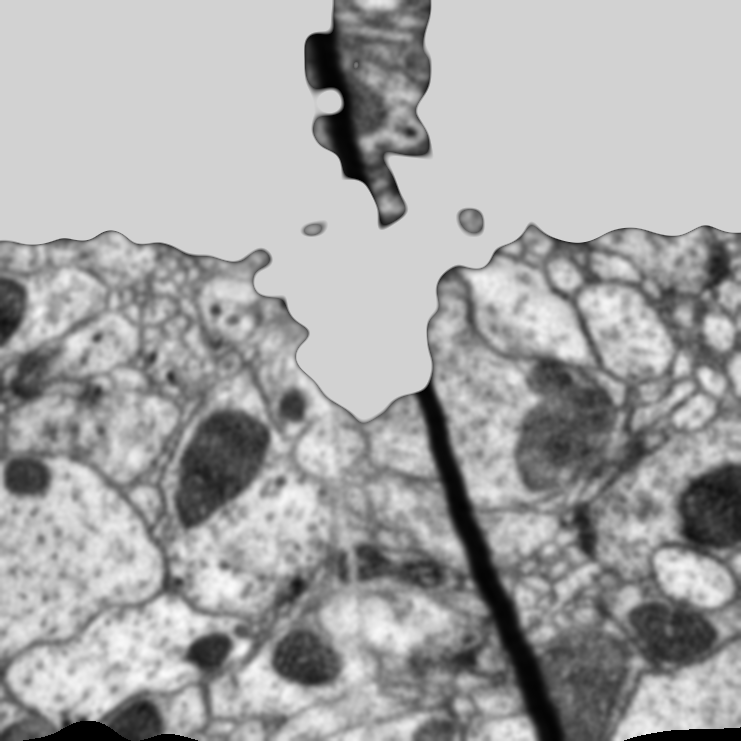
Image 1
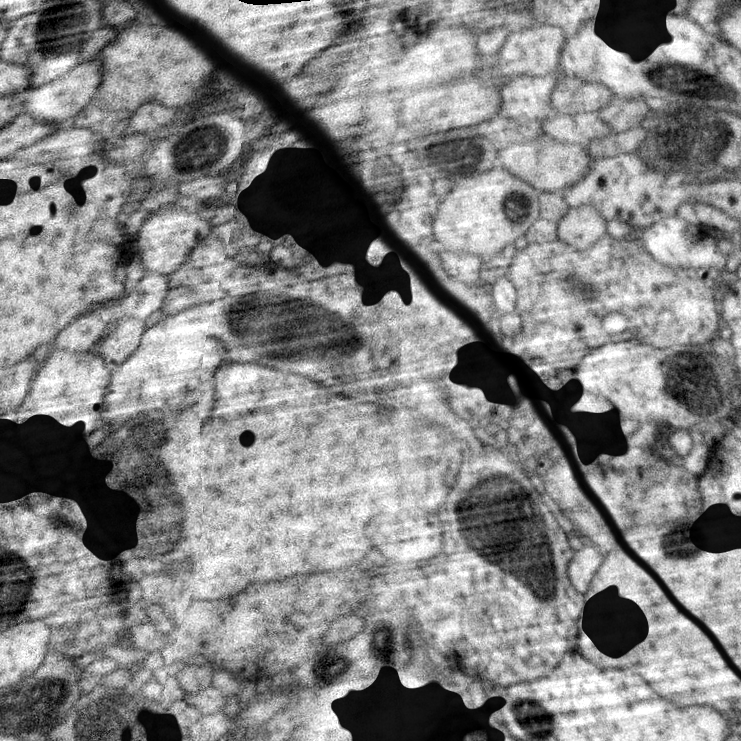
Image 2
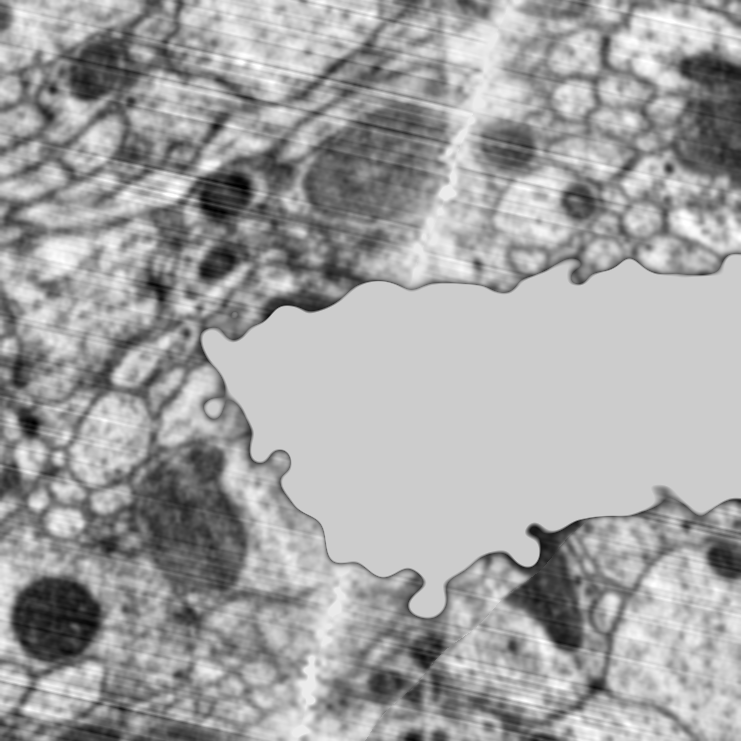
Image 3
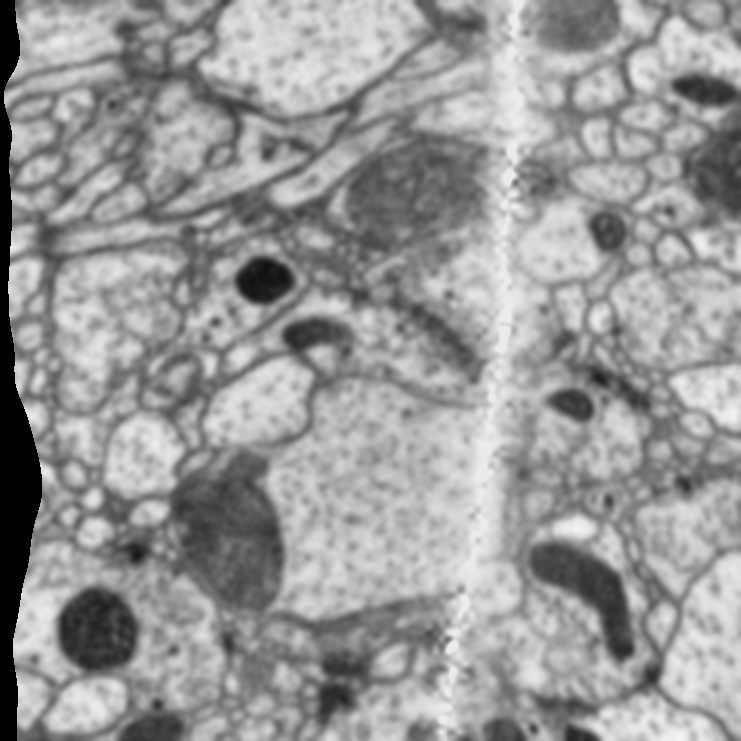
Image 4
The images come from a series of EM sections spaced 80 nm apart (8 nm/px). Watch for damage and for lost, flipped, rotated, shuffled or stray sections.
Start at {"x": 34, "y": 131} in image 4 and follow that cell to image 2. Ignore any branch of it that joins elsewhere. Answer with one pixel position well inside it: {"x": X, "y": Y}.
{"x": 0, "y": 80}

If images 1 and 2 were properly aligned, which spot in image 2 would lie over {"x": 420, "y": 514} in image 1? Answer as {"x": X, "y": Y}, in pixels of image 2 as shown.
{"x": 326, "y": 610}

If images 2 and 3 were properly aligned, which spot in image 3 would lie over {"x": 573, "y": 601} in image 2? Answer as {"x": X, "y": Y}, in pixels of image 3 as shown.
{"x": 598, "y": 643}

